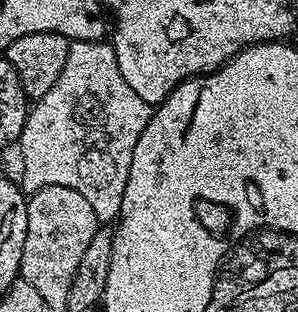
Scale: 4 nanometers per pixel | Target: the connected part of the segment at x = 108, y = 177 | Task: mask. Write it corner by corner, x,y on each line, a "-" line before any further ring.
74,40
61,77
45,97
34,100
25,129
21,129
17,150
23,162
24,192
45,185
65,185
65,189
81,193
93,205
100,224
118,220
129,165
133,165
133,149
137,149
137,140
149,125
152,110
152,104
141,101
121,77
110,42

